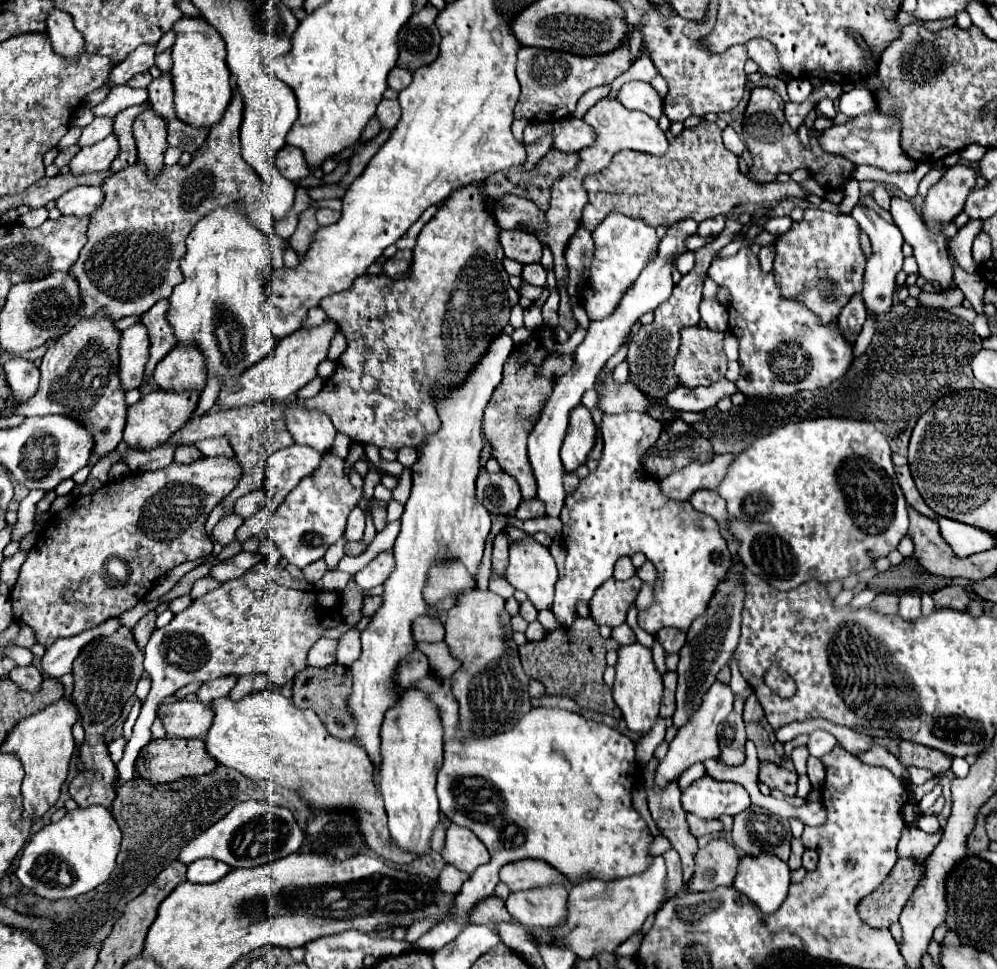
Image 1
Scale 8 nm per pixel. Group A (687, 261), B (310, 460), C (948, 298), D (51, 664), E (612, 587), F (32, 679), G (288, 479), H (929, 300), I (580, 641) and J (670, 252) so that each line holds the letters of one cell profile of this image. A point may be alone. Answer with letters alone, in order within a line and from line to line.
A
B G
C H
D
E
F
I
J

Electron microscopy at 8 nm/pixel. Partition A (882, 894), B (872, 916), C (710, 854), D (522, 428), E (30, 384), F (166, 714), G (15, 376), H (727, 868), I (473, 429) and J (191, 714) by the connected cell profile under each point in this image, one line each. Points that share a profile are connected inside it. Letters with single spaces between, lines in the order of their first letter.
A B
C H
D
E G
F J
I

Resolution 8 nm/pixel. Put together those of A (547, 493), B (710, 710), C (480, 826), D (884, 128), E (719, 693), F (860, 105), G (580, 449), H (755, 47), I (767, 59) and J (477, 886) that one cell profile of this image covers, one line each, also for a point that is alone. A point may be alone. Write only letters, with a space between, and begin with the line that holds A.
A
B E
C J
D
F
G
H I

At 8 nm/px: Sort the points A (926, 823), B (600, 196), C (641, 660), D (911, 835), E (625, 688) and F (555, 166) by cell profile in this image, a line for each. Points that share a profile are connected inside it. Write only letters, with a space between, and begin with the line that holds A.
A
B
C E
D
F

